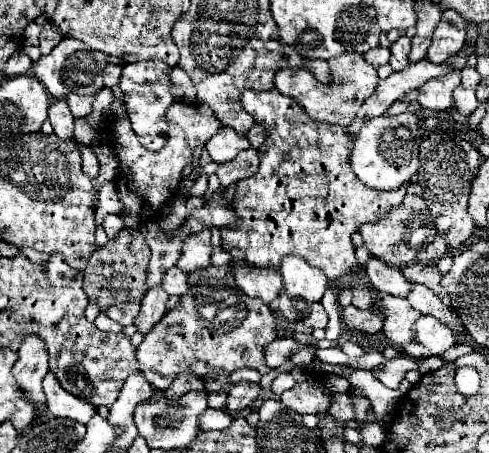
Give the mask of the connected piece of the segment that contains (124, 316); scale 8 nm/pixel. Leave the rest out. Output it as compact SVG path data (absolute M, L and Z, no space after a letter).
M121 230L113 242L107 242L103 248L97 248L89 258L87 268L83 270L83 290L89 302L97 304L101 312L109 314L123 326L133 324L139 314L139 304L145 294L147 262L151 250L139 230Z

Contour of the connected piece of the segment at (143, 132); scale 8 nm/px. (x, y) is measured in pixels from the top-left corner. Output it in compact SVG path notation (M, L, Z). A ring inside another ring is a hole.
M143 60L137 64L125 64L123 66L123 76L121 76L121 90L123 90L123 100L127 106L127 114L133 126L133 132L137 134L139 142L147 150L161 150L167 142L167 120L165 112L171 102L175 102L171 94L171 84L169 84L169 70L165 62L155 62L155 60Z

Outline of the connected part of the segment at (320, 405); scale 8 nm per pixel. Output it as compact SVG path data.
M307 380L295 384L281 394L281 402L299 414L325 414L329 410L331 392L319 380Z

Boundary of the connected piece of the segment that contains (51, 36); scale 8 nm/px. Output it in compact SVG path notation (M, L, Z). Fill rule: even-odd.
M47 22L45 26L43 26L43 30L41 30L41 34L39 34L39 48L41 48L41 54L49 54L59 42L61 42L61 34L59 34L59 30L51 24L51 22Z

